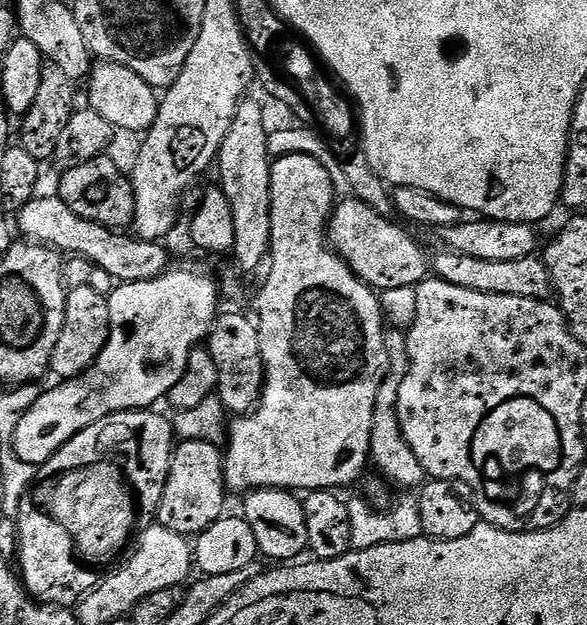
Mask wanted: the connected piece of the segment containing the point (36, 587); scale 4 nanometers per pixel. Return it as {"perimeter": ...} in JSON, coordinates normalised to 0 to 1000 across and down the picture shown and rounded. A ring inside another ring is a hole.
{"perimeter":[[[61,811],[36,819],[32,829],[32,883],[31,917],[41,931],[43,942],[63,962],[97,971],[128,970],[155,942],[162,942],[167,928],[152,922],[150,915],[121,894],[119,856],[111,845],[101,843],[92,830],[85,830],[73,813]]]}

